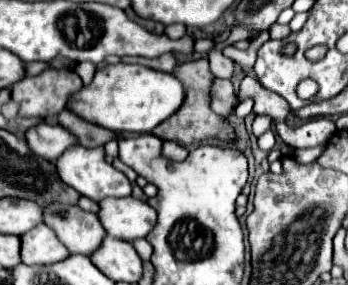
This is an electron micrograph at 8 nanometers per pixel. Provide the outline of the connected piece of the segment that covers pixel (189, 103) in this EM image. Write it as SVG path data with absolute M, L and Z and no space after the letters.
M196 59L190 63L182 63L172 71L172 75L184 85L184 103L172 117L168 117L164 123L160 123L152 133L160 139L170 139L170 141L176 141L182 145L192 145L192 143L212 141L212 139L236 141L234 129L228 123L224 123L224 119L218 117L210 109L210 83L214 77L208 69L208 59Z

